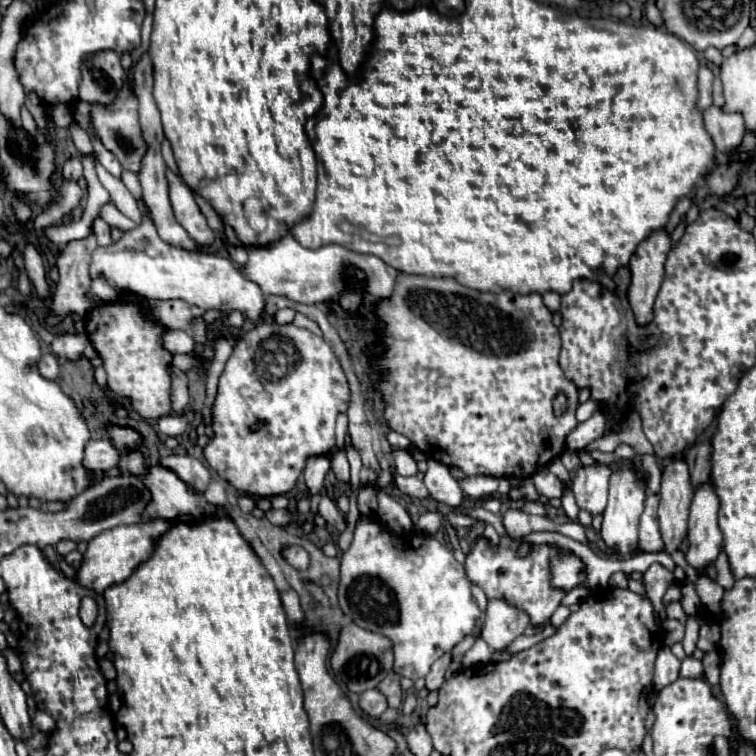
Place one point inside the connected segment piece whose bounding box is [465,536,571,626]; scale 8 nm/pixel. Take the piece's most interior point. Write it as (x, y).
(525, 582)

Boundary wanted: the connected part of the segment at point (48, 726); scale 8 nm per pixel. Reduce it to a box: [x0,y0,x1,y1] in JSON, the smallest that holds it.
[32,710,56,733]

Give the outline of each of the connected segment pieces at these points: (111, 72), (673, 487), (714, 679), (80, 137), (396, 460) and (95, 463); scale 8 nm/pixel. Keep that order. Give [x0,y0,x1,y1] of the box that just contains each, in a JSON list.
[[79,50,125,104],[659,460,693,554],[703,650,719,688],[69,122,93,154],[393,450,417,476],[83,438,119,472]]

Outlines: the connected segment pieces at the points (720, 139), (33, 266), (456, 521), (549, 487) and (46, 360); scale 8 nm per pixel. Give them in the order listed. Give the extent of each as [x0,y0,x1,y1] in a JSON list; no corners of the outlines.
[[703,106,745,152],[23,244,49,298],[446,512,476,528],[533,470,561,498],[37,354,59,380]]

